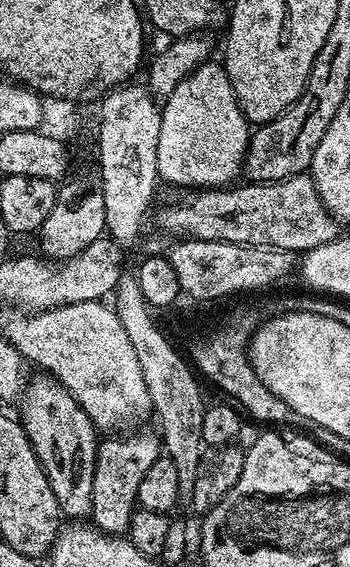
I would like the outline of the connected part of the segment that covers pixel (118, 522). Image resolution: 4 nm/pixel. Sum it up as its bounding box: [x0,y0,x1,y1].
[91,430,163,536]

